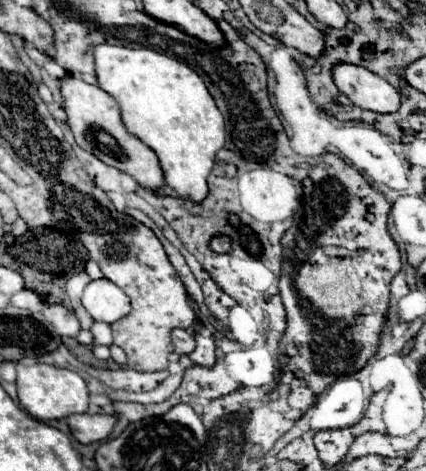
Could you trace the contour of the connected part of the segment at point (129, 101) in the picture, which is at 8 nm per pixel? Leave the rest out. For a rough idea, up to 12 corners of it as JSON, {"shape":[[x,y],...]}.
{"shape":[[99,44],[99,88],[201,202],[223,114],[199,74],[149,48]]}

